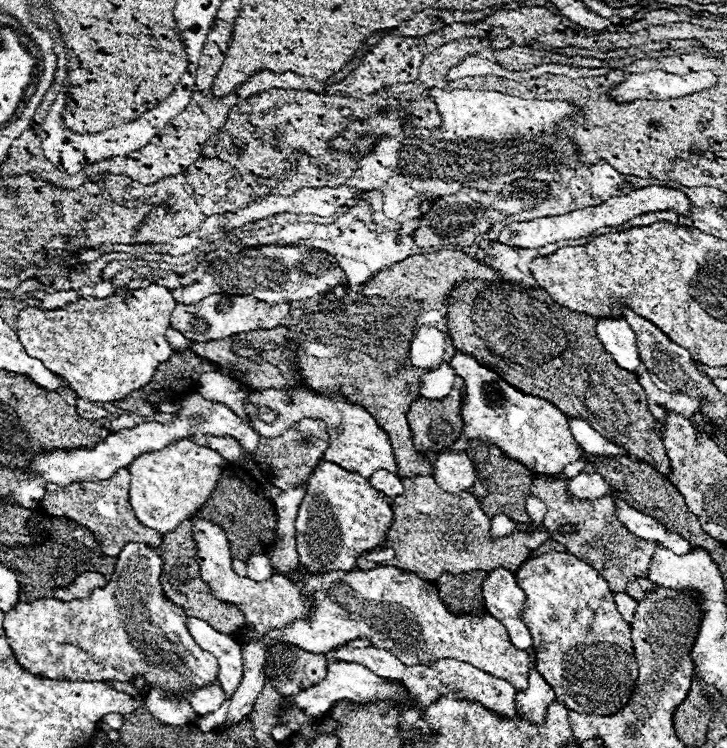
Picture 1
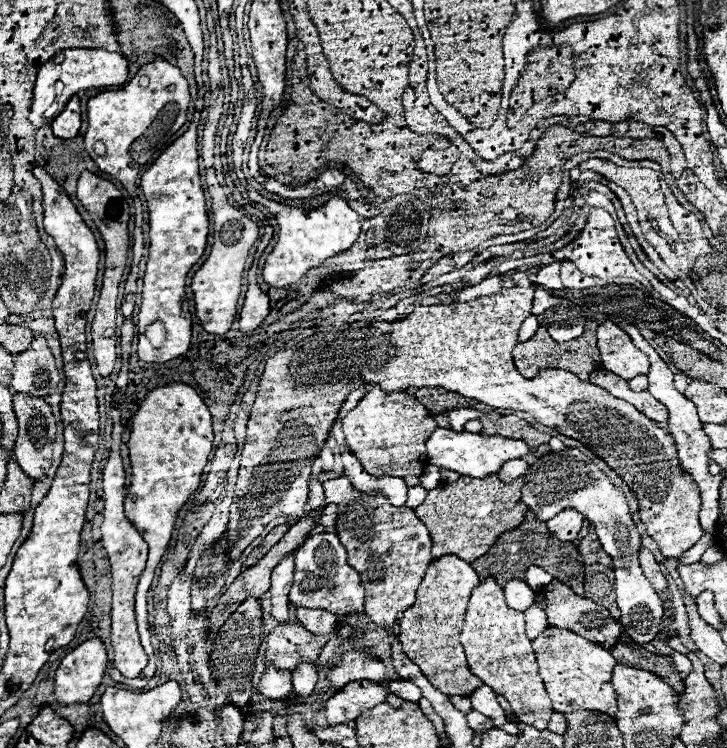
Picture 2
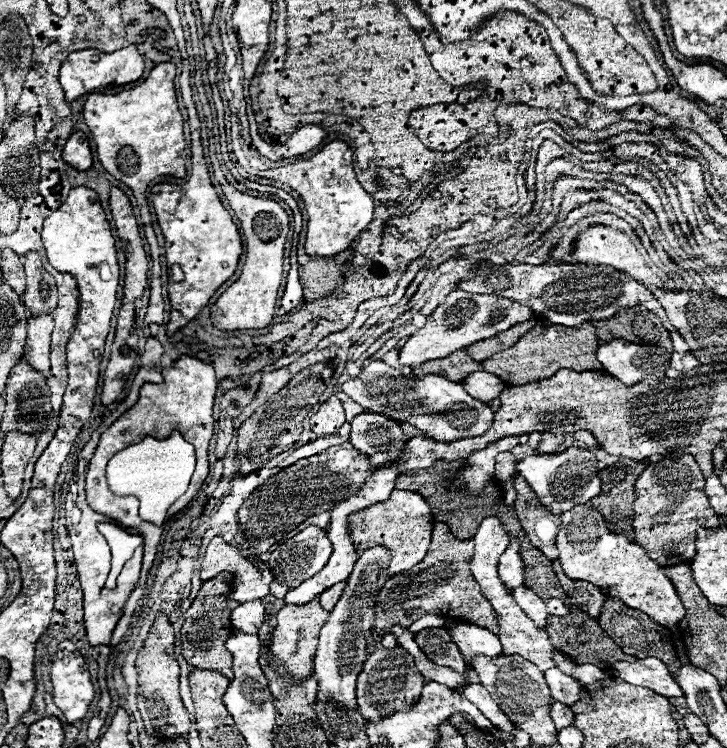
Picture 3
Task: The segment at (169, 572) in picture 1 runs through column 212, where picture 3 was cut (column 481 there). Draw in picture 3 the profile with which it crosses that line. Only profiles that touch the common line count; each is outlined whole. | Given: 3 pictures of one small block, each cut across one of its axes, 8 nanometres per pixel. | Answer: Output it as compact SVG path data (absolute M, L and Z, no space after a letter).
M436 522L432 530L432 544L428 548L426 558L418 566L390 576L390 580L378 592L376 606L374 606L376 620L372 624L372 630L376 634L388 634L396 624L408 628L414 620L418 620L418 616L436 614L446 618L448 612L452 612L456 620L476 624L490 632L496 632L498 624L496 624L494 608L480 594L480 586L470 572L472 552L474 552L472 540L456 540L446 524Z

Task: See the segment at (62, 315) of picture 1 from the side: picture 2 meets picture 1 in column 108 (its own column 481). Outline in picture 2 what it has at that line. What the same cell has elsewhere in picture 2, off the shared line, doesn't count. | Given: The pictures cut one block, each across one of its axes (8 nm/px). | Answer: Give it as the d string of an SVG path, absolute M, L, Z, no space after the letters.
M514 286L502 288L498 294L480 296L470 302L416 306L408 318L396 322L336 324L328 326L326 330L318 330L316 334L300 340L296 346L276 352L270 360L266 360L266 368L258 386L258 396L248 420L248 436L242 450L236 496L226 528L230 560L236 562L244 548L274 518L288 516L298 522L306 516L304 506L308 498L298 498L298 494L308 492L308 482L298 480L298 476L304 474L306 468L302 468L300 472L300 468L290 466L290 462L318 456L346 396L358 386L366 386L370 382L380 384L386 392L400 392L408 388L446 388L450 392L458 392L466 398L474 398L494 408L512 408L532 414L544 426L558 430L562 436L582 442L588 450L594 452L594 456L602 458L612 470L618 472L618 476L634 492L638 500L636 514L640 522L646 526L648 536L654 542L658 542L658 548L664 558L680 556L686 548L690 548L704 534L698 524L700 490L696 482L680 468L674 438L666 434L662 428L658 428L652 420L648 420L642 412L638 412L630 402L614 398L604 388L584 382L566 370L542 370L532 380L518 374L512 360L512 350L518 344L516 336L522 320L530 316L532 296L534 286Z

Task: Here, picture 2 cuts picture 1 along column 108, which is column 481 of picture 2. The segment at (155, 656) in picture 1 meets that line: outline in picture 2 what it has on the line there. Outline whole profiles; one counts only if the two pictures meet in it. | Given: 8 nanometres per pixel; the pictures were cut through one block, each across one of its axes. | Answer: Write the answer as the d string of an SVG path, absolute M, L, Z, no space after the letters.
M482 576L480 584L472 590L460 640L468 658L470 672L494 692L502 694L520 722L538 730L546 730L554 710L552 700L544 690L544 682L538 676L536 656L532 652L530 640L524 634L524 614L506 606L502 586L496 584L494 576Z

